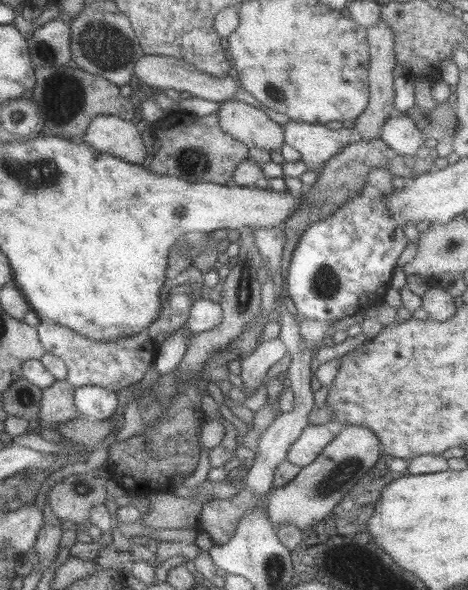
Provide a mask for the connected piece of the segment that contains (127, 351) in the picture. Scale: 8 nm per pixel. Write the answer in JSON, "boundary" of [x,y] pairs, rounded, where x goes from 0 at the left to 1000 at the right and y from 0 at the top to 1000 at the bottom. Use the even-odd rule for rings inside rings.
{"boundary":[[[103,541],[88,544],[79,561],[100,597],[137,612],[145,627],[139,642],[160,656],[201,653],[244,664],[259,663],[278,651],[299,647],[312,637],[340,593],[340,585],[329,581],[314,559],[303,559],[286,569],[265,569],[244,580],[209,580]]]}

